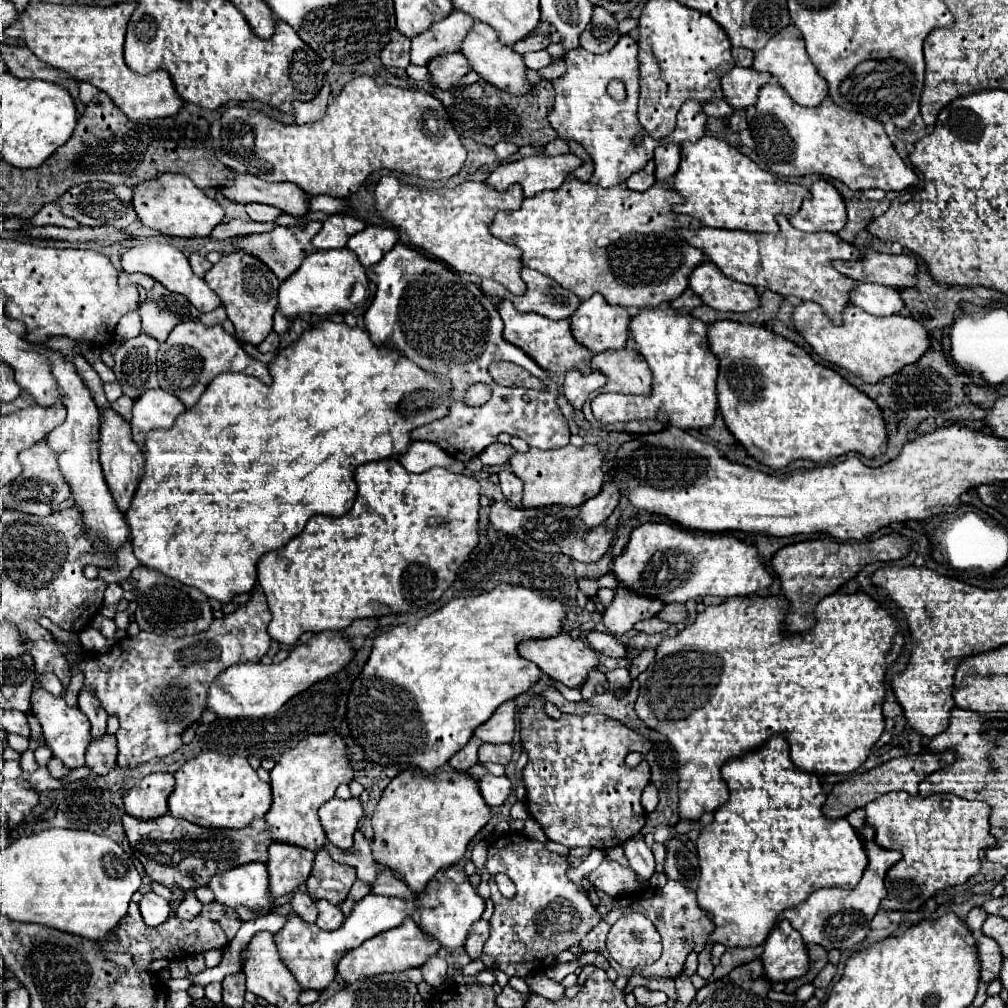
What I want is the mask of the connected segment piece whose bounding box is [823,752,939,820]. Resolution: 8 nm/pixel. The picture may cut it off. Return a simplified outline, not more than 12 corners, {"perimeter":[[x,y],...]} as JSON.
{"perimeter":[[909,754],[833,786],[823,814],[845,818],[881,794],[917,794],[937,756]]}

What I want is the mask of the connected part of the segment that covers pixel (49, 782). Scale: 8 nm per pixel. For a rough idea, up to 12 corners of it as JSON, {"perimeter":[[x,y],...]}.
{"perimeter":[[47,766],[31,774],[29,782],[37,792],[57,790],[61,780],[51,778]]}

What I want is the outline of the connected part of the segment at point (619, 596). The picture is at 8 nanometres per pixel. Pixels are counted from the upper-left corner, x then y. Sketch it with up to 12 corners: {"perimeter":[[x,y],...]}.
{"perimeter":[[617,588],[603,614],[607,630],[621,636],[653,618],[665,602]]}

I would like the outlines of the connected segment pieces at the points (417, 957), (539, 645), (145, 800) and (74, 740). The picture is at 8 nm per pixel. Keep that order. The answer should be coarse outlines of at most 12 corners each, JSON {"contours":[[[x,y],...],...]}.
{"contours":[[[413,918],[337,964],[347,982],[423,966],[441,944]],[[561,632],[527,640],[523,658],[551,680],[581,688],[599,656]],[[169,772],[149,774],[125,794],[127,814],[167,814],[175,790]],[[39,688],[31,702],[53,756],[85,764],[87,716]]]}

